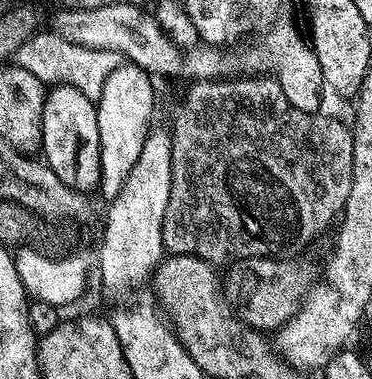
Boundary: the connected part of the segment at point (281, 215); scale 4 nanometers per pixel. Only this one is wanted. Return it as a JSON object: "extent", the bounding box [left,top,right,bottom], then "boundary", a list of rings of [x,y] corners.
{"extent":[162,75,354,267],"boundary":[[[267,75],[239,76],[237,79],[195,80],[186,98],[178,105],[178,114],[174,117],[174,125],[170,129],[172,143],[172,191],[168,199],[168,207],[164,211],[162,224],[162,248],[167,254],[187,253],[208,261],[215,267],[226,267],[240,259],[249,257],[294,257],[317,233],[322,233],[346,207],[348,191],[352,191],[352,147],[354,135],[334,117],[325,117],[325,112],[305,113],[292,103],[288,103],[288,95],[284,95],[282,84],[273,76]]]}

